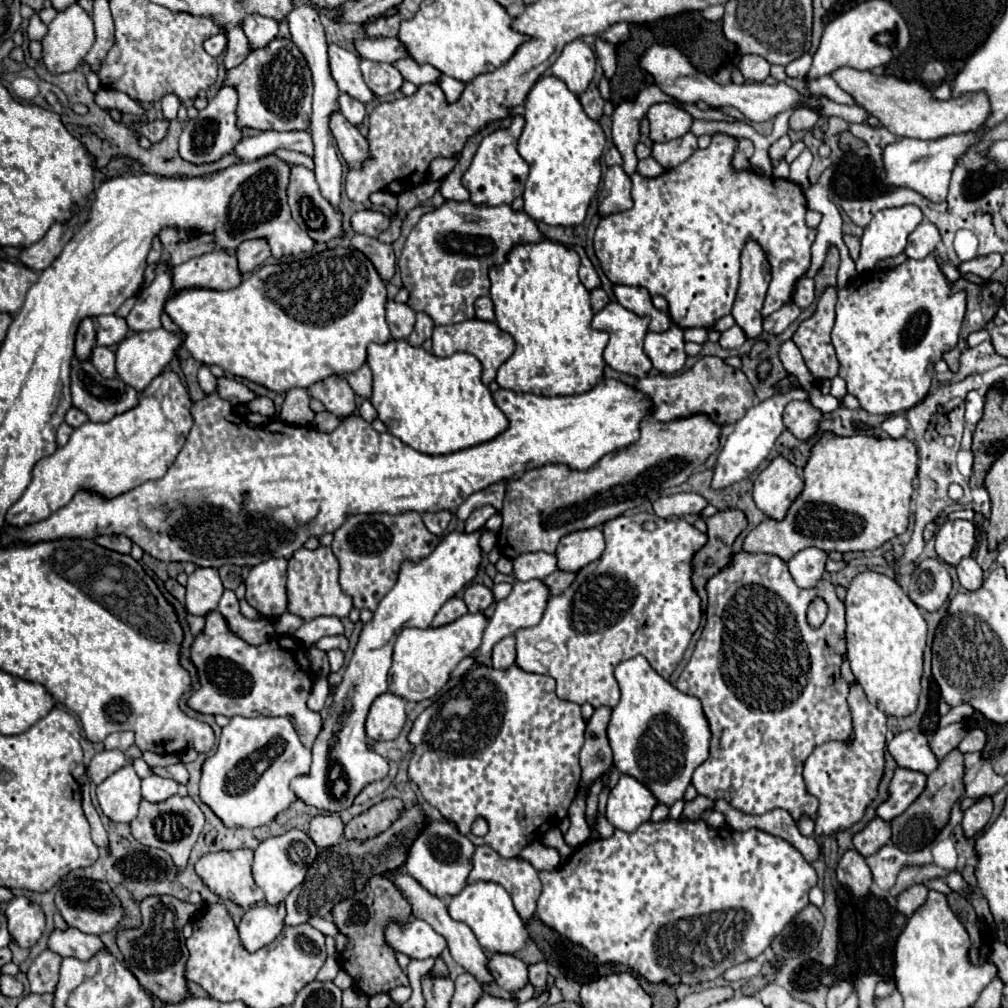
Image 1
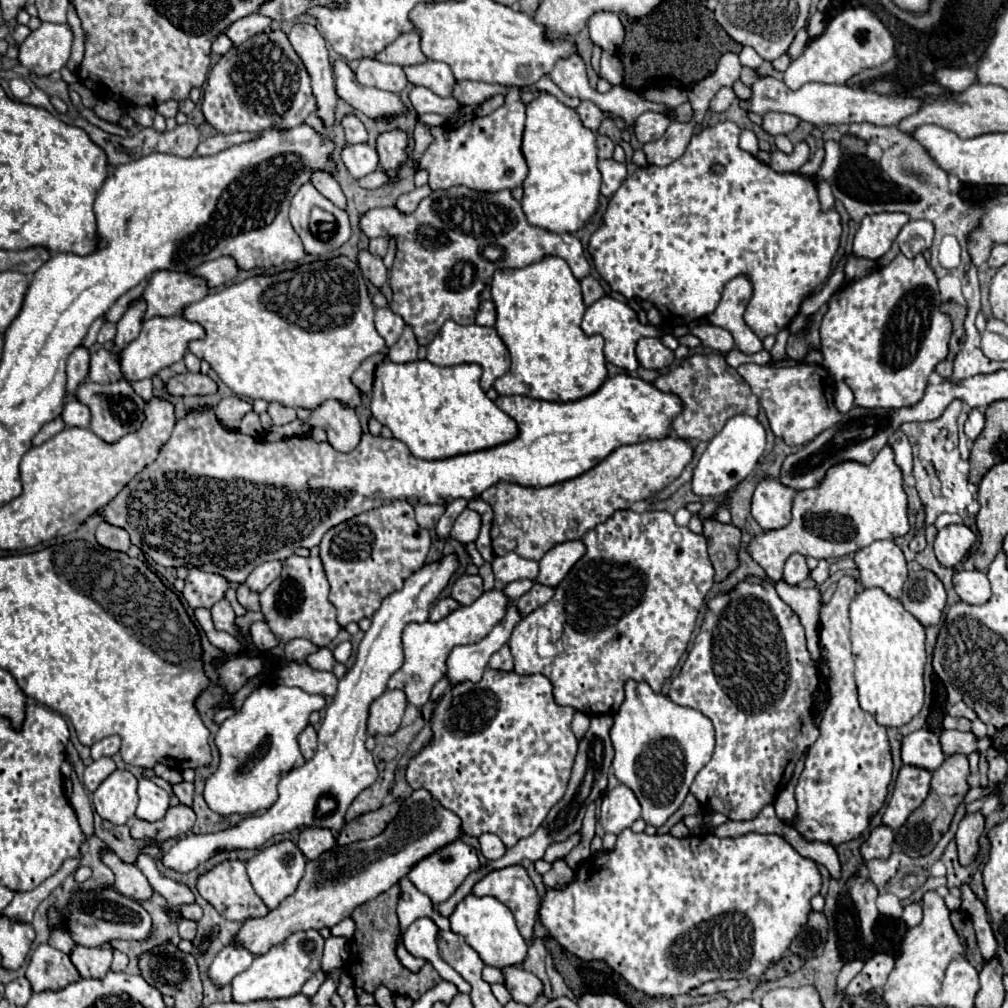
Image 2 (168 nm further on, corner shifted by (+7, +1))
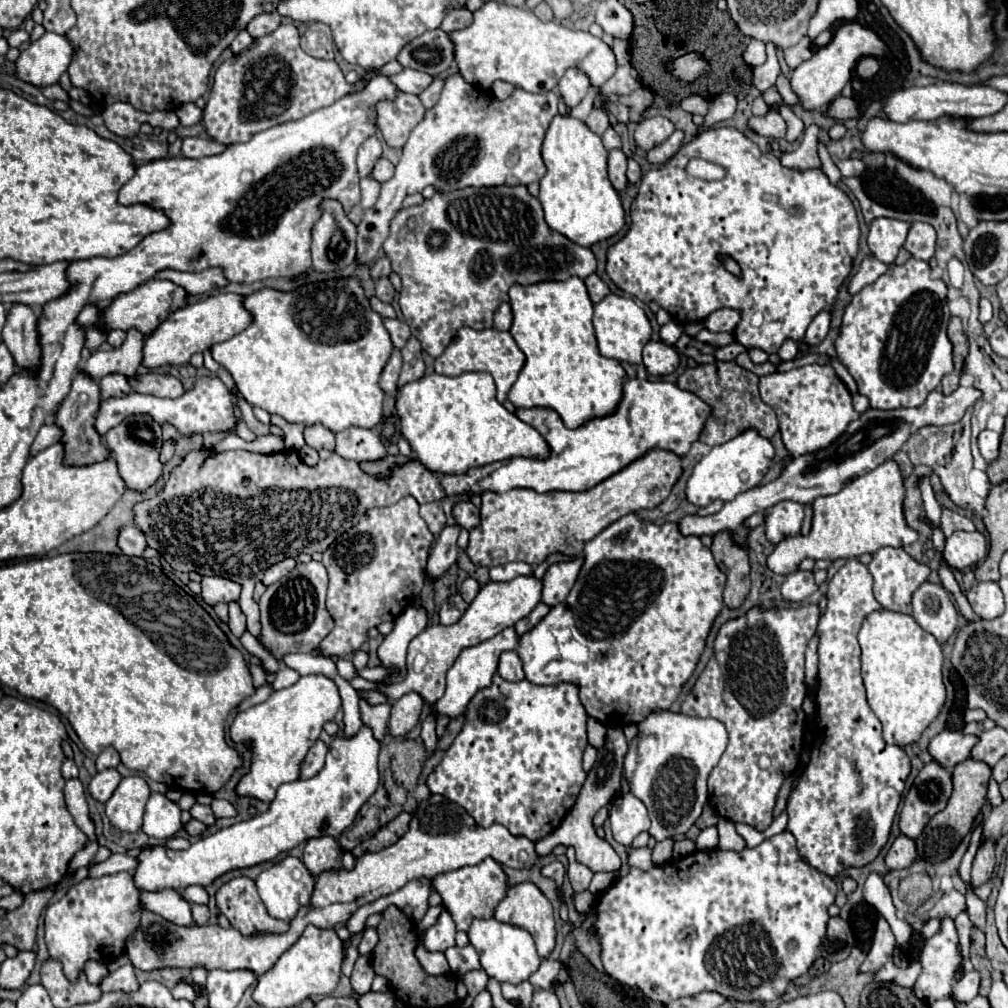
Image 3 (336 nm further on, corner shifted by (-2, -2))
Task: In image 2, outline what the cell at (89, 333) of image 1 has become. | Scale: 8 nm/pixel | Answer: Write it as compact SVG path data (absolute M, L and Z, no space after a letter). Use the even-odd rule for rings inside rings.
M79 346L71 352L67 360L67 392L73 394L75 388L87 378L89 374L89 350Z

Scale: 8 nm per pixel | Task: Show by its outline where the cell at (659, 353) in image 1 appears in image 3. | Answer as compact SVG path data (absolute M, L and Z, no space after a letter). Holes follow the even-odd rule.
M660 341L646 343L646 347L642 351L642 359L644 359L646 371L654 377L670 375L678 367L678 361L680 361L676 349L672 345L660 343Z

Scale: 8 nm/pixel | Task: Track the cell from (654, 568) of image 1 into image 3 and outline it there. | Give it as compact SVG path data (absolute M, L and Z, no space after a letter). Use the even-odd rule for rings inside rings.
M634 513L614 521L610 527L606 527L602 533L598 533L594 539L590 539L584 547L584 563L580 569L580 575L570 591L570 595L566 597L566 601L562 601L560 605L552 607L548 611L548 615L528 633L524 633L520 637L518 643L518 657L524 665L524 673L526 679L530 683L536 685L554 685L554 683L576 683L580 687L580 701L586 709L586 713L594 719L598 719L602 725L606 727L626 727L632 723L640 723L642 719L646 719L646 715L650 715L652 711L668 711L672 707L672 703L678 699L684 683L692 677L700 655L706 647L706 637L714 625L714 619L718 617L718 613L724 607L722 601L722 591L724 591L724 583L726 583L726 575L718 569L712 553L708 547L702 545L702 541L698 537L684 537L678 531L676 523L664 523L664 525L654 525L650 521L642 521L638 519Z

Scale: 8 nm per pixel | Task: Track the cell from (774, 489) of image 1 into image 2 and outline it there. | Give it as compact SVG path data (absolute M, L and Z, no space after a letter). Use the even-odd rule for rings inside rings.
M765 476L753 492L751 514L763 530L777 530L791 520L791 500L795 490L775 478Z

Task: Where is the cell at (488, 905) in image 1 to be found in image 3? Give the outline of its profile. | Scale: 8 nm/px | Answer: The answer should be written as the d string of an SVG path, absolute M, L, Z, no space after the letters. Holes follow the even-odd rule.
M474 919L468 931L468 937L472 947L478 951L480 965L486 971L486 975L500 983L518 985L526 981L540 967L540 957L536 953L534 939L526 929L506 925L496 919Z

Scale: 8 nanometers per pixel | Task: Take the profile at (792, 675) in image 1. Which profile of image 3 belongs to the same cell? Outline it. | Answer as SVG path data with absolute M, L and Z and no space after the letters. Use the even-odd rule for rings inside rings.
M800 605L796 609L750 609L744 617L728 621L720 627L714 641L714 657L698 677L690 695L682 703L682 713L692 717L712 717L724 723L728 731L728 747L722 761L714 767L708 779L710 805L724 819L746 823L758 831L766 831L772 823L772 809L782 781L798 767L804 735L802 699L806 697L804 683L804 651L810 637L816 633L820 611L816 605Z

